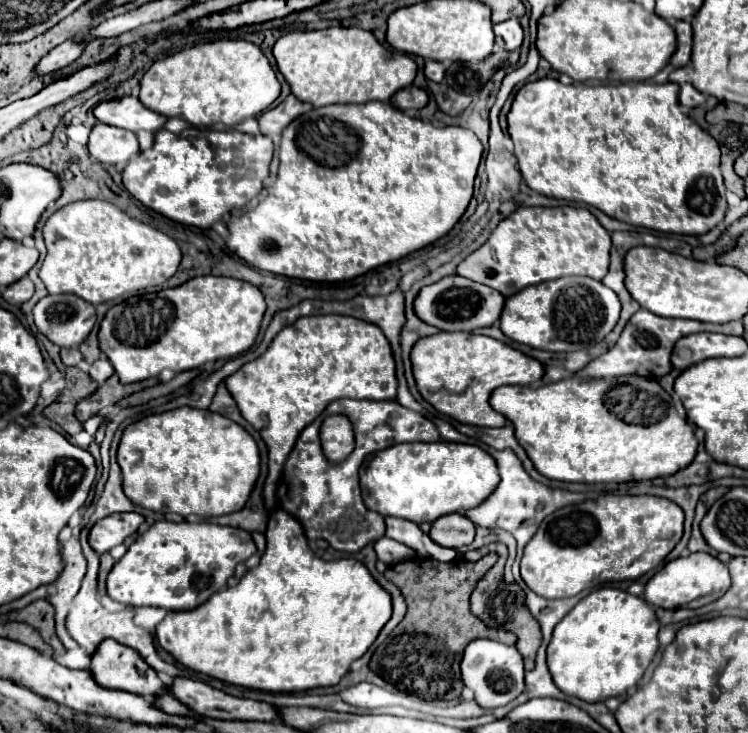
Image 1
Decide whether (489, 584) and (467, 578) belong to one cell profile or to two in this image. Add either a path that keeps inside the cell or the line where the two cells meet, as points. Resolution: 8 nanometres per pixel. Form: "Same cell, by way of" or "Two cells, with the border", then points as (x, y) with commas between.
Two cells, with the border (463, 558), (465, 561), (476, 563), (476, 561), (485, 557), (488, 553), (498, 554), (496, 564), (478, 581), (470, 597), (472, 613), (491, 628)

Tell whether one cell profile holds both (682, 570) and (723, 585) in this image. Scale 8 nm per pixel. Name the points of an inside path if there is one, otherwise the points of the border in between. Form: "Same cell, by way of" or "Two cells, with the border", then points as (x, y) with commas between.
Same cell, by way of (702, 577)

